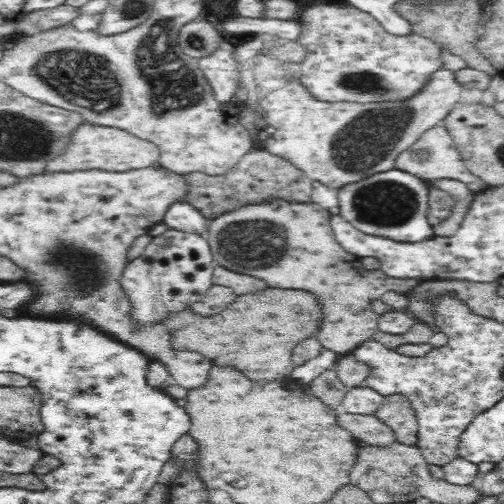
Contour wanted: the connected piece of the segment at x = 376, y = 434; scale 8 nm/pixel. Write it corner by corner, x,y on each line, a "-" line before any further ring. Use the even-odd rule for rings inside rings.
340,409
335,416
336,424
350,432
358,447
387,445
396,441
394,433
375,414
354,414

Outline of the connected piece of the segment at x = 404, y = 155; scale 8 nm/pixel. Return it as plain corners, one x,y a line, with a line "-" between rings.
442,124
429,128
406,150
400,152
393,160
393,168
402,169
427,182
434,182
434,180
442,180
444,178
461,180
474,193
479,193
488,186
482,179
478,179
469,172
462,160
459,149
455,146
450,133

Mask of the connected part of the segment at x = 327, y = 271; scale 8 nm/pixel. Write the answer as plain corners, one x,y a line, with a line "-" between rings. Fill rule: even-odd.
276,200
264,205
247,205
209,220
207,241
215,265
260,278
272,288
309,292
321,308
314,338
322,347
346,355
379,331
379,314
372,309
376,300
386,292
412,291
424,280
392,279
382,270
372,272
362,268
362,260
336,242
328,218
330,214
318,204
306,206

